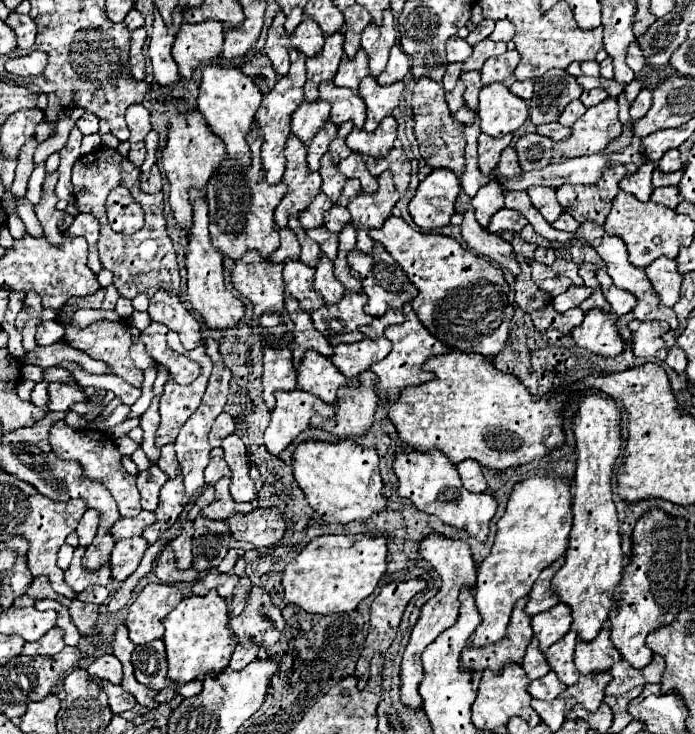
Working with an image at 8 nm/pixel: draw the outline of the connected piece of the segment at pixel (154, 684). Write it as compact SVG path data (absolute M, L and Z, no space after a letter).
M162 640L136 646L132 652L132 664L134 664L136 680L146 688L158 692L170 686L170 678L166 674L168 668L166 668L166 654L164 654Z

